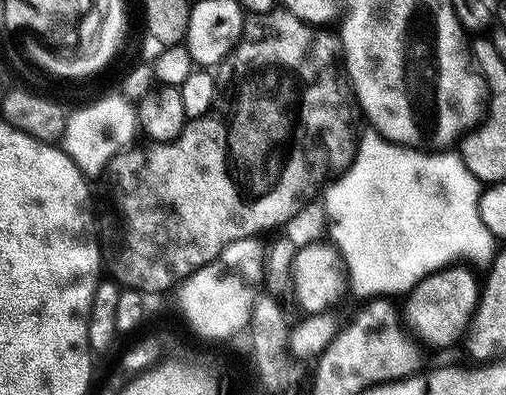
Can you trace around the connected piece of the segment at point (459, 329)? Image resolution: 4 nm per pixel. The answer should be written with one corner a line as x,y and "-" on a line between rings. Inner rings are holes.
451,265
443,267
440,271
433,271
432,274
421,279
405,296
405,326
423,344
426,342
431,343
434,347
450,347
457,339
459,342
465,336
474,310
478,308
480,279
479,276
477,279
472,272
464,267
467,266

